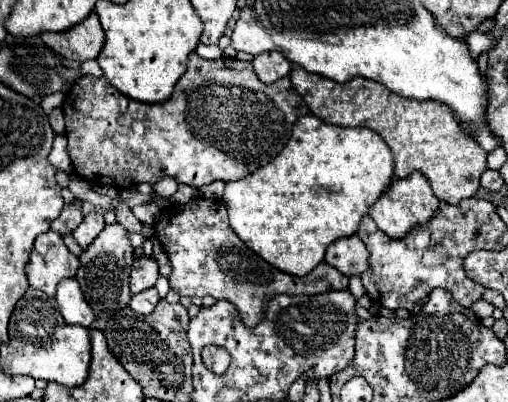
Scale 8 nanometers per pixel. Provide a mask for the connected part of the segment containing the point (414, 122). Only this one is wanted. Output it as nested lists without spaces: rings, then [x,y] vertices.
[[[294,66],[290,80],[306,100],[310,112],[324,122],[338,126],[368,126],[378,132],[392,150],[396,178],[406,178],[410,172],[420,170],[428,178],[438,200],[450,204],[474,196],[480,188],[480,176],[488,168],[486,152],[464,134],[448,106],[430,100],[400,98],[400,94],[390,92],[376,80],[360,76],[340,84],[320,74],[310,74],[300,66]]]

